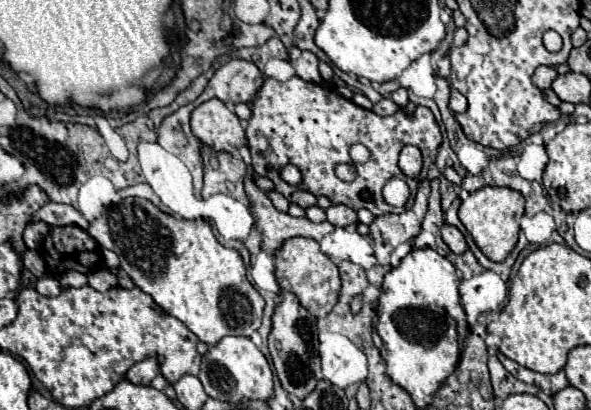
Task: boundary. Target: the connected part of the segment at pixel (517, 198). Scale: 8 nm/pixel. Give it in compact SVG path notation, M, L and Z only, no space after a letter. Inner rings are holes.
M482 187L472 191L466 201L462 201L458 211L464 227L474 237L482 253L492 261L504 261L514 249L520 231L520 219L524 215L524 197L510 187Z

